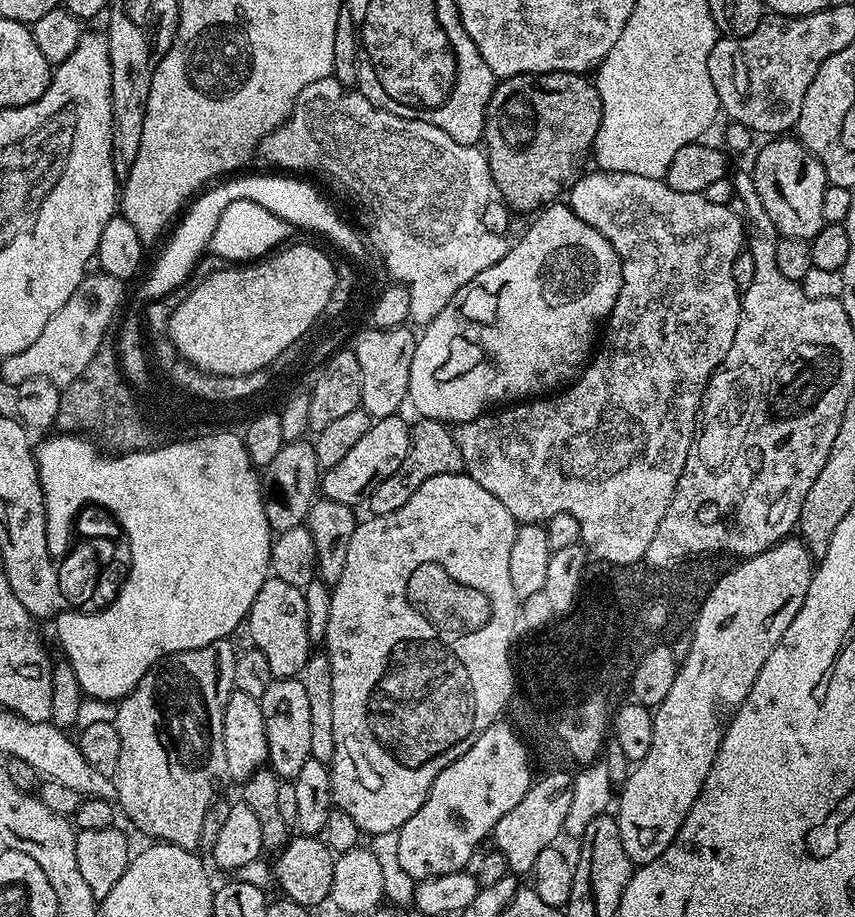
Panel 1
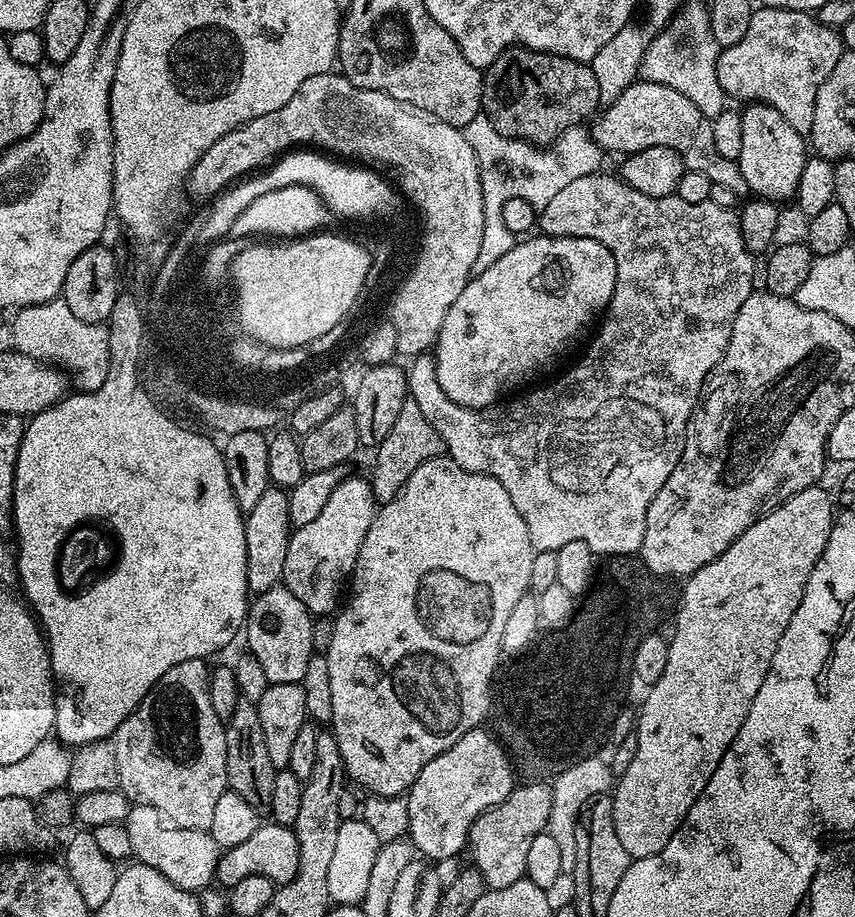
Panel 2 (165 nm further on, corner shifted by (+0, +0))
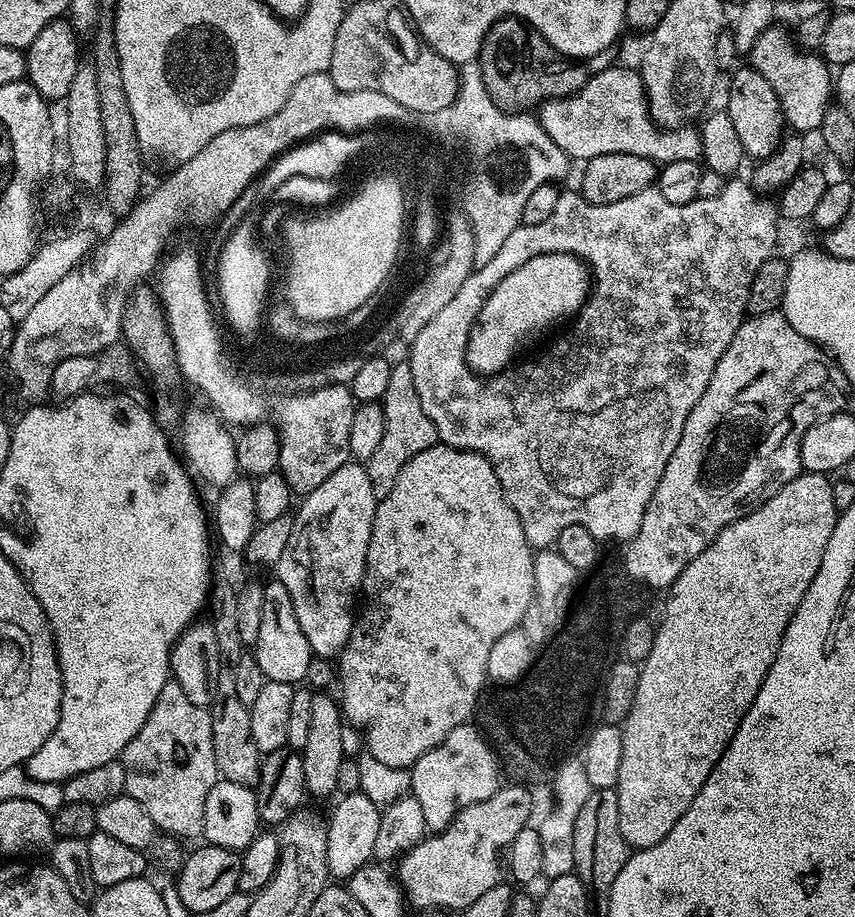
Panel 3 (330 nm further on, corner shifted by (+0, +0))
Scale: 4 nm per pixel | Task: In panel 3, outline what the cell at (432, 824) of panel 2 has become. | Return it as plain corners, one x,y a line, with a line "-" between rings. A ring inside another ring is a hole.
469,728
450,730
446,738
434,750
422,754
411,769
410,794
422,805
422,818
433,833
440,832
466,806
482,802
494,794
495,769
488,750

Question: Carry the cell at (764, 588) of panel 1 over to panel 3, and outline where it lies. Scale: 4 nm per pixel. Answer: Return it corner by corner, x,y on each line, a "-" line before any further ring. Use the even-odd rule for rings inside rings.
801,471
774,498
726,526
673,582
658,620
654,646
639,665
634,704
622,725
622,767
615,789
622,838
626,838
629,849
654,846
674,830
674,822
690,810
690,802
710,778
710,770
714,770
746,710
750,710
782,646
782,634
786,634
790,618
810,590
810,582
822,566
826,542
834,534
838,513
832,486
833,481
823,472

